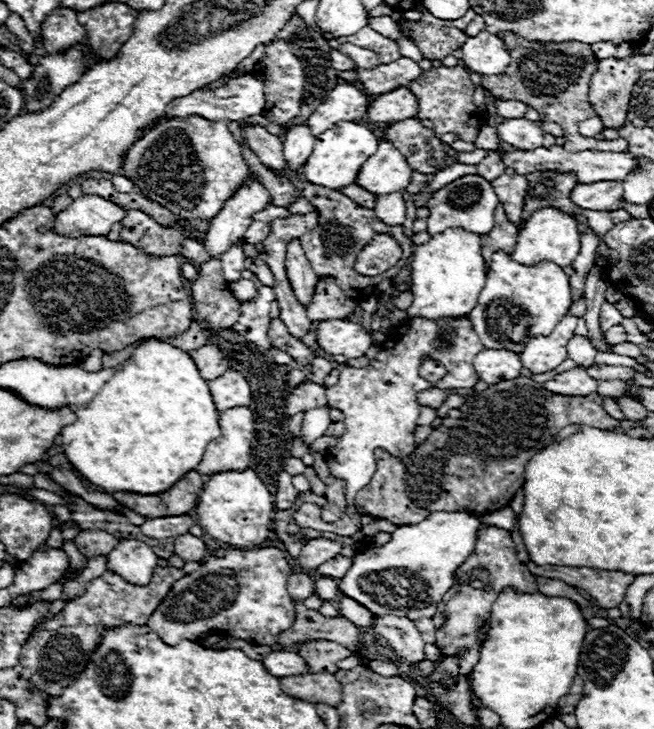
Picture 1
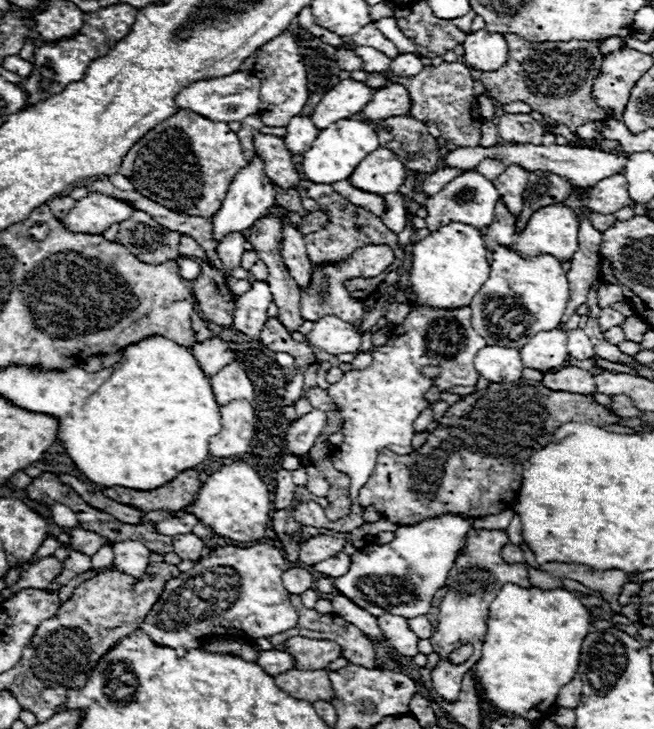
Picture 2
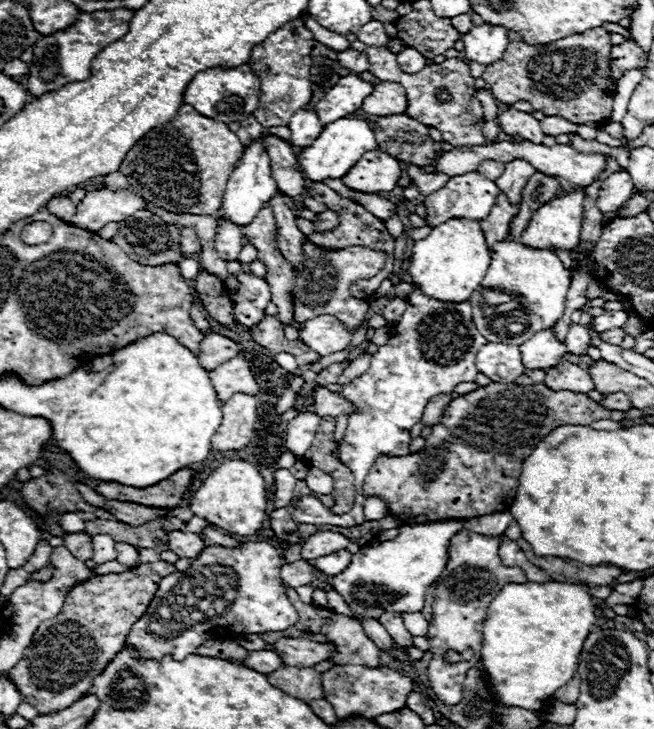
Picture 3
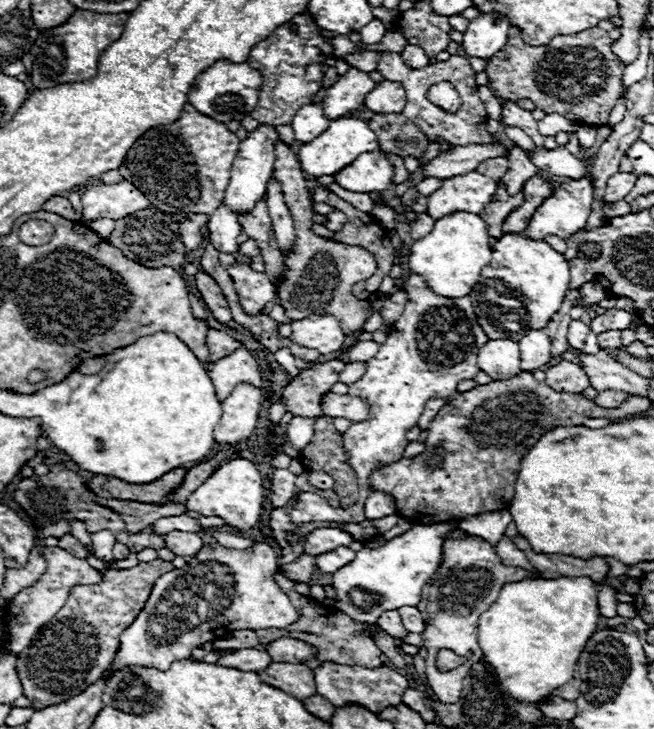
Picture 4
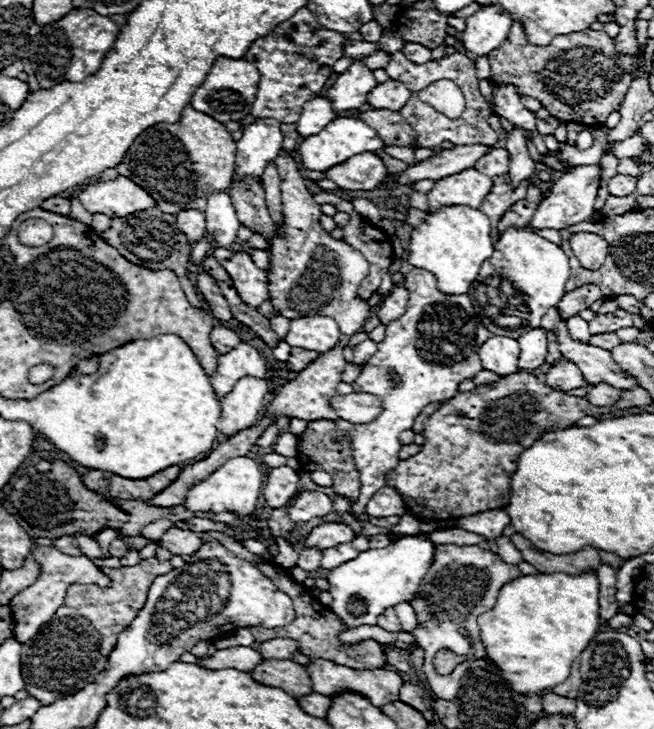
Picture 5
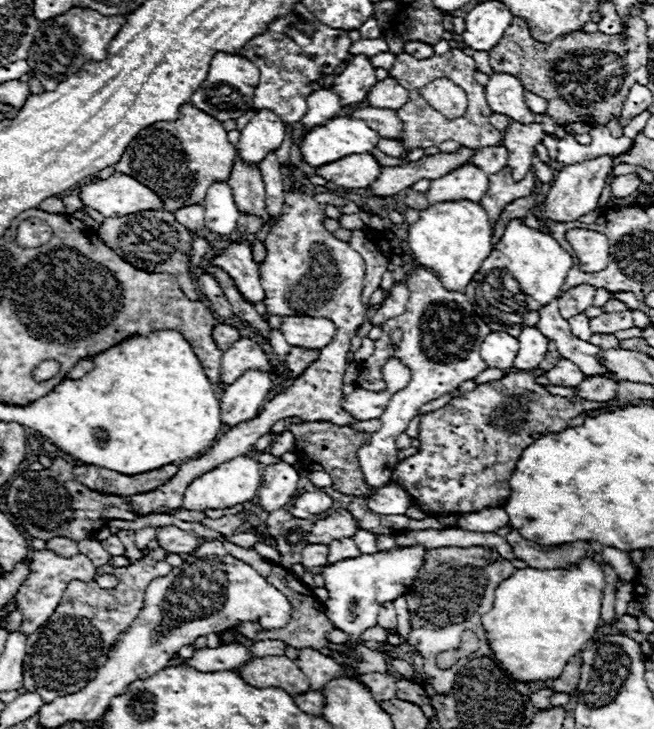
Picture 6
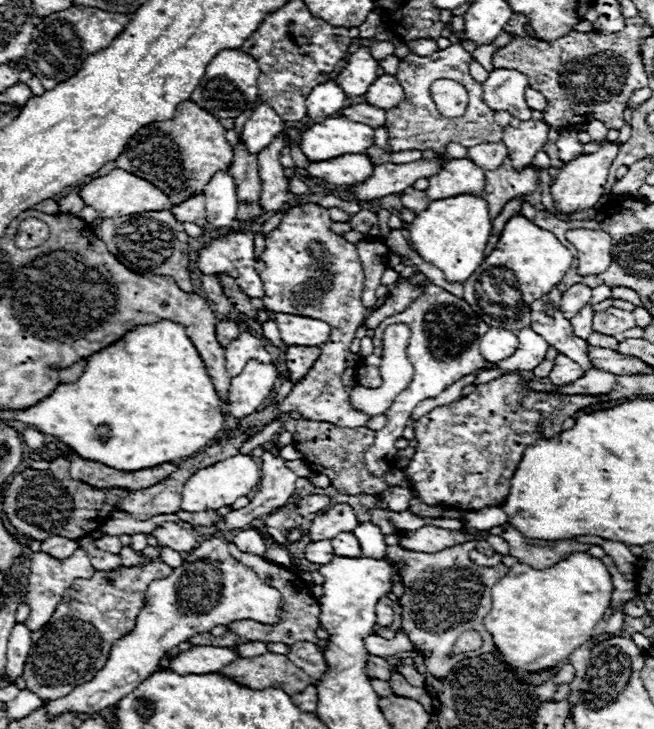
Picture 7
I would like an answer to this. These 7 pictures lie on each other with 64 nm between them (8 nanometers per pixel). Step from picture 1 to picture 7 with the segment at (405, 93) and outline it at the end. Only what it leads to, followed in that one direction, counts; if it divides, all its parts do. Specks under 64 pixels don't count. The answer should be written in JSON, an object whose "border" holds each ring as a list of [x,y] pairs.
{"border":[[[388,74],[378,76],[378,78],[370,84],[368,92],[364,94],[366,104],[372,104],[372,106],[382,108],[382,110],[396,106],[396,104],[402,100],[402,96],[404,96],[402,86],[398,84],[398,80],[396,80],[394,76],[388,76]]]}

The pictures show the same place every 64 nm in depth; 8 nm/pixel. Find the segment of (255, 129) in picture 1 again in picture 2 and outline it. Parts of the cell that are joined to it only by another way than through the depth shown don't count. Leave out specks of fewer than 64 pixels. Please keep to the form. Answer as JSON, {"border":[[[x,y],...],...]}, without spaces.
{"border":[[[258,132],[254,136],[254,150],[266,162],[266,174],[272,178],[274,184],[278,184],[284,190],[298,188],[300,174],[294,166],[292,152],[288,150],[288,146],[282,138]]]}

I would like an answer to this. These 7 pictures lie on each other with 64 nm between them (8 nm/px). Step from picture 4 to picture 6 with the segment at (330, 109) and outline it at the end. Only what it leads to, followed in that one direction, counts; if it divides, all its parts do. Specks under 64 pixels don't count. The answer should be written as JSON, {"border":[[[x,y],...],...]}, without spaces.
{"border":[[[354,54],[348,60],[348,66],[336,76],[334,80],[334,92],[340,96],[342,104],[356,104],[366,98],[370,88],[378,82],[374,76],[374,66],[368,56]]]}

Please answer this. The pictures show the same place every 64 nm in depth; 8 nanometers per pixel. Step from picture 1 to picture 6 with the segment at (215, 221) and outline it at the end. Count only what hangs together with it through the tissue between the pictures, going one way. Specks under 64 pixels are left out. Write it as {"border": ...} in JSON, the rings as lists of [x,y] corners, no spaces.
{"border":[[[258,110],[252,120],[240,132],[240,142],[236,144],[240,156],[246,162],[258,164],[268,152],[276,150],[284,140],[286,124],[270,110]]]}

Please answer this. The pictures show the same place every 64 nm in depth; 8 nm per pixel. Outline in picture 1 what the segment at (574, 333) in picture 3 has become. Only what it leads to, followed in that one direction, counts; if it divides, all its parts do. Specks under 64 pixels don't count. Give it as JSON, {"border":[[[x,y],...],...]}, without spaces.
{"border":[[[574,334],[572,340],[568,342],[568,358],[572,358],[574,362],[578,362],[582,368],[590,368],[594,366],[594,356],[598,352],[594,350],[594,346],[590,344],[588,338]]]}

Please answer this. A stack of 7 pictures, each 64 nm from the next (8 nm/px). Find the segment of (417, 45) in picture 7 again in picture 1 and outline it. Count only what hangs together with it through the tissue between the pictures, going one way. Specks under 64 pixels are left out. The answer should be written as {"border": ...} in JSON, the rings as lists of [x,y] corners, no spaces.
{"border":[[[402,56],[392,64],[382,64],[380,68],[372,68],[372,70],[356,68],[356,72],[368,92],[384,94],[390,92],[392,88],[406,86],[410,80],[416,80],[416,76],[420,76],[422,70],[414,60]]]}

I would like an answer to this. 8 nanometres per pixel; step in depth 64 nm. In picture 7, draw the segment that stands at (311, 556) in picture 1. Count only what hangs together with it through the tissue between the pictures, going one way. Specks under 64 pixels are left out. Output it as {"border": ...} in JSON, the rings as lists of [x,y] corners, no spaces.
{"border":[[[334,504],[324,514],[316,516],[310,526],[310,540],[326,540],[334,538],[336,532],[350,532],[358,526],[356,514],[348,504]]]}

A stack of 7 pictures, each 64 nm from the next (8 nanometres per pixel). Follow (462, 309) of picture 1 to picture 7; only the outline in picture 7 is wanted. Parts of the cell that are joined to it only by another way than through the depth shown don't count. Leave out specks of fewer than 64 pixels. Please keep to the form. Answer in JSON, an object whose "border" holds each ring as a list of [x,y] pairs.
{"border":[[[458,194],[446,200],[432,200],[430,206],[416,216],[410,224],[412,248],[428,262],[446,274],[448,282],[466,280],[484,260],[484,248],[488,244],[492,220],[488,214],[488,202],[484,196]]]}

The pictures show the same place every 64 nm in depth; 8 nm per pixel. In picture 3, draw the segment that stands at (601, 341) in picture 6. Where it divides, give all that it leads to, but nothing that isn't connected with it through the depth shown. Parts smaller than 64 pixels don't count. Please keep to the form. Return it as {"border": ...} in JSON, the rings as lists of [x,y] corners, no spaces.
{"border":[[[614,328],[612,332],[602,332],[602,334],[600,334],[600,340],[602,340],[602,342],[608,342],[608,344],[618,344],[618,346],[620,346],[622,340],[624,340],[624,336],[626,336],[626,334],[624,334],[622,328]]]}

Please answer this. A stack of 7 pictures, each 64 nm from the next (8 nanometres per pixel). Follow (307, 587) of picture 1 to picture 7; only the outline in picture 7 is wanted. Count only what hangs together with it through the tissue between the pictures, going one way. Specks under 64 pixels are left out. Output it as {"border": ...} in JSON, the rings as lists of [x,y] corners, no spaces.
{"border":[[[318,540],[318,542],[310,542],[306,546],[306,560],[314,562],[314,564],[326,564],[334,558],[334,548],[330,540]]]}

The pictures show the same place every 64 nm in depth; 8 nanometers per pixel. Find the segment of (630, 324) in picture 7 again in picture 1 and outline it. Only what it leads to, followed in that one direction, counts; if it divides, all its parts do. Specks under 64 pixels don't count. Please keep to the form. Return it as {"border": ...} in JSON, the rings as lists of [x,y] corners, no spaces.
{"border":[[[604,302],[602,310],[600,310],[600,328],[602,328],[602,332],[606,332],[608,328],[612,328],[620,322],[622,322],[622,314],[614,308],[614,304]]]}

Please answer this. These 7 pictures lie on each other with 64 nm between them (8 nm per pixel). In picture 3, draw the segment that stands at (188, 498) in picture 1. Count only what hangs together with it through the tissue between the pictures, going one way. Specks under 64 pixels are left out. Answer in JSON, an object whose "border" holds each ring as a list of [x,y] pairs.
{"border":[[[182,468],[180,472],[172,474],[168,480],[162,480],[160,484],[148,488],[134,488],[118,482],[98,482],[94,490],[110,500],[136,502],[156,508],[178,508],[184,502],[184,492],[188,490],[190,480],[192,480],[192,470]]]}

